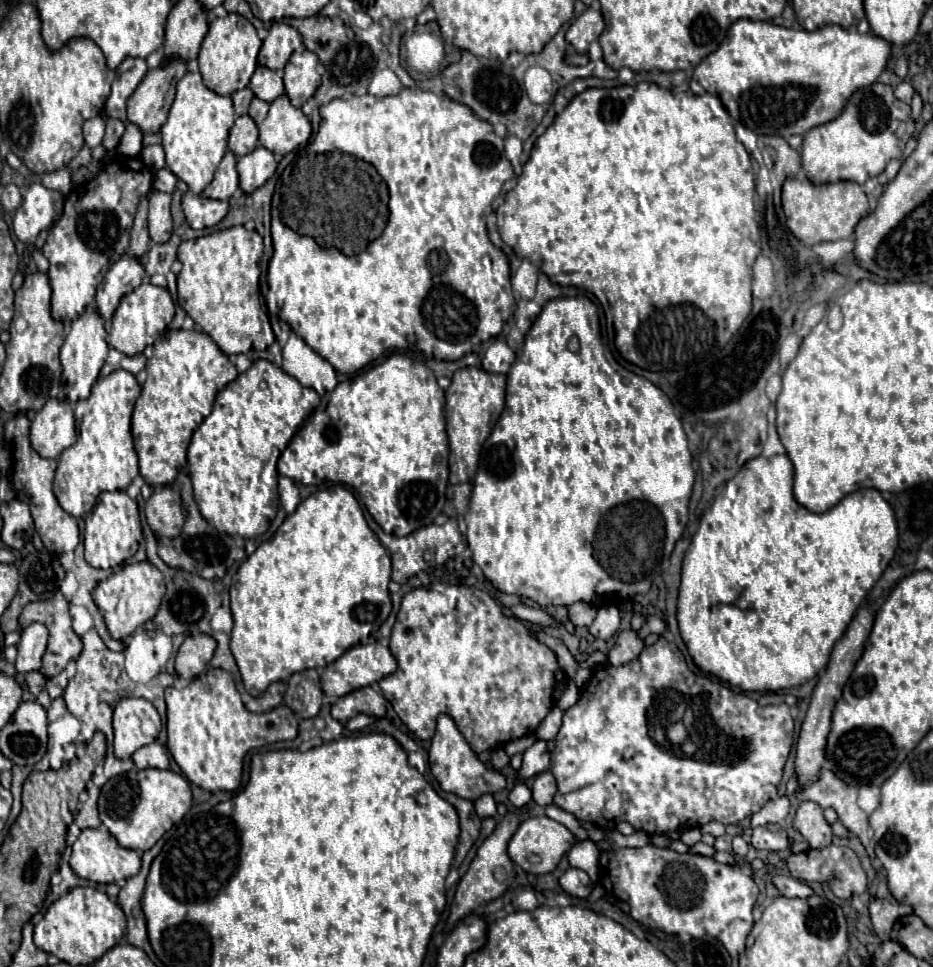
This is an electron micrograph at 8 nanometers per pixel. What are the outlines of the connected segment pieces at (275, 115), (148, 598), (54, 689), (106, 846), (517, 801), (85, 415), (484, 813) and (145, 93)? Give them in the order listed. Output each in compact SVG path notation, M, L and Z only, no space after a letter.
M280 95L270 103L268 117L258 125L260 145L276 155L286 155L292 149L307 145L312 125L302 109L292 107L288 95Z
M142 561L124 565L118 573L112 573L108 579L104 579L94 593L94 601L108 625L110 635L114 639L122 639L128 637L138 625L146 623L156 615L164 591L166 591L164 575L152 563Z
M62 671L60 675L56 675L56 677L52 677L52 679L46 681L46 691L48 691L48 695L50 695L52 699L56 699L56 697L62 697L62 695L64 695L66 685L68 685L68 677L66 677L66 673Z
M104 827L82 829L80 837L72 845L70 867L78 877L94 881L94 883L102 883L102 885L120 883L120 881L126 881L128 877L134 877L140 871L140 855L132 849L120 847L118 841L114 839L114 835Z
M516 783L516 787L510 791L510 803L518 809L526 807L532 801L532 793L524 783Z
M116 369L94 383L88 399L76 403L78 439L60 455L54 477L54 495L60 507L72 517L90 513L102 491L124 491L138 475L138 455L130 433L130 419L138 397L140 385L136 377L124 369Z
M480 795L480 799L474 801L474 809L478 813L478 817L496 817L496 801L492 795Z
M180 59L162 63L160 67L152 69L146 73L146 77L142 79L142 83L136 87L136 91L132 93L132 97L128 99L128 123L140 127L140 131L144 135L148 133L160 133L160 127L166 123L168 117L168 109L174 101L174 93L176 93L176 83L180 81L180 77L186 73L186 63Z

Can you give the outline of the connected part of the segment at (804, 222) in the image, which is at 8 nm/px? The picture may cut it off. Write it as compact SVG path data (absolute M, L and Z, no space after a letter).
M786 179L782 189L782 207L788 217L786 225L796 239L804 245L812 247L818 241L840 241L850 239L854 235L854 227L858 221L868 213L868 199L866 193L858 183L852 181L838 181L838 183L824 183L814 185L800 183L798 179Z

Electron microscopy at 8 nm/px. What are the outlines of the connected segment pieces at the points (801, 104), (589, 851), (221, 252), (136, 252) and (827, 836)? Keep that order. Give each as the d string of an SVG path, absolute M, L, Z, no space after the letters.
M738 19L730 27L722 45L695 67L691 88L695 94L702 95L708 91L722 97L730 117L758 135L806 135L812 127L836 119L854 91L876 83L888 65L890 53L892 45L874 33L858 33L856 29L842 29L838 25L824 25L816 31L804 31L786 29L766 21L760 23Z
M586 839L586 841L580 841L576 843L570 851L568 851L568 863L576 869L582 869L588 873L588 877L598 883L598 847Z
M230 227L230 229L214 231L214 233L210 233L210 235L202 235L202 237L192 239L192 241L184 241L184 243L178 247L178 259L182 261L182 271L180 271L180 275L178 275L178 301L180 301L180 305L184 307L184 311L196 321L196 325L198 325L204 333L208 333L208 335L218 343L218 347L220 347L226 355L248 353L250 350L265 350L275 341L267 311L265 308L261 308L263 305L262 298L264 298L264 295L268 292L266 279L260 279L261 269L259 267L259 262L263 255L263 249L262 237L256 231L248 231L244 229L244 227Z
M142 197L134 217L134 227L130 231L130 247L128 247L128 253L138 259L142 259L142 255L146 253L146 245L150 241L146 217L148 217L148 197Z
M802 801L800 807L796 809L794 815L794 829L802 833L802 837L808 841L812 849L822 849L832 843L834 835L824 819L824 811L818 803L812 801Z

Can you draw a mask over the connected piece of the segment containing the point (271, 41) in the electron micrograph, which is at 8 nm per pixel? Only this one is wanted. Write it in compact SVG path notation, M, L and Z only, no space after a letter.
M274 23L262 43L258 61L270 69L284 69L290 55L302 46L302 38L297 30L286 23Z

